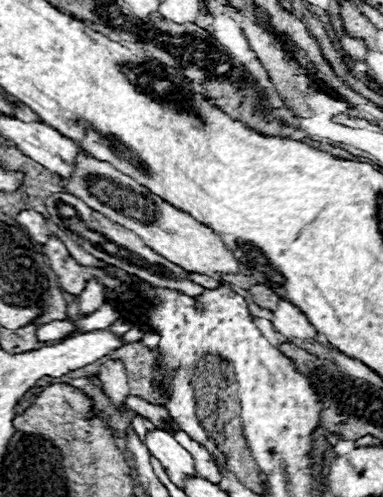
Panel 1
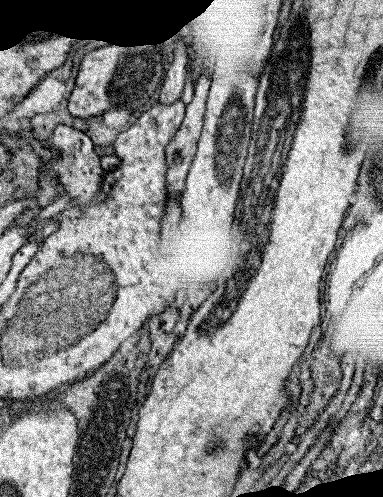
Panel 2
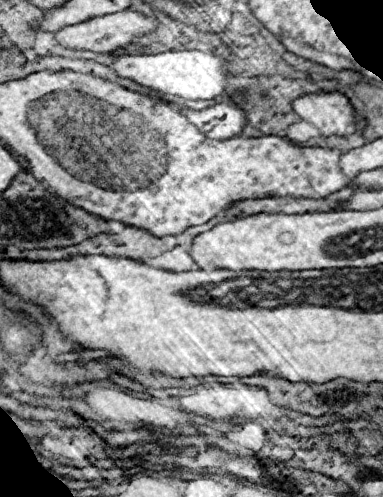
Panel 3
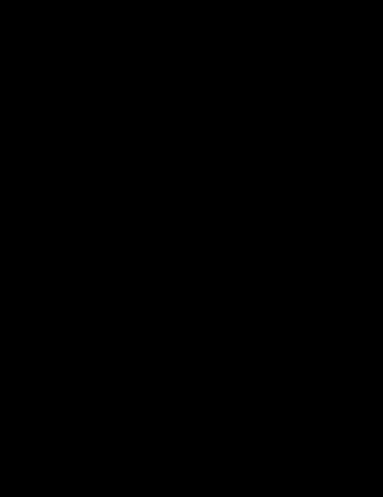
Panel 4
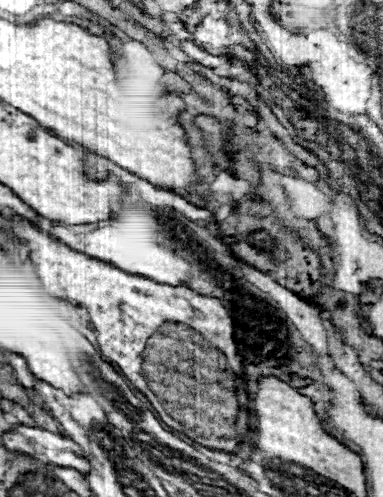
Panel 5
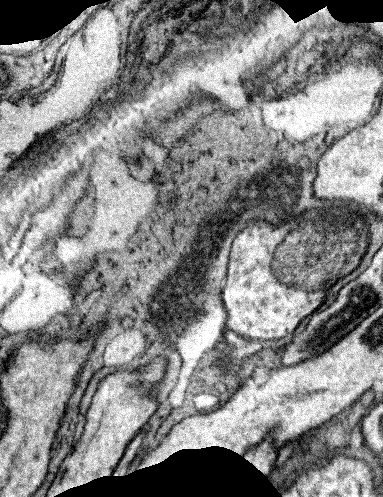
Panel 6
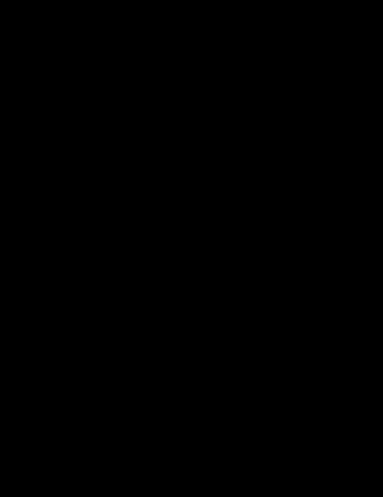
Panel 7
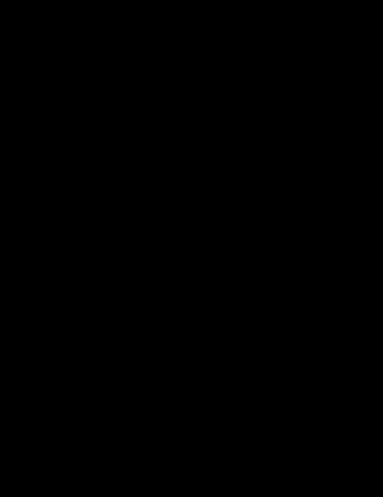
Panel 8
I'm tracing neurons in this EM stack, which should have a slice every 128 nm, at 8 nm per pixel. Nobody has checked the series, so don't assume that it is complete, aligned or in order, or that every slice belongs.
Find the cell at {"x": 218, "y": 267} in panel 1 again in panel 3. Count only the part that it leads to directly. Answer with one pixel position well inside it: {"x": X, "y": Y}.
{"x": 347, "y": 238}

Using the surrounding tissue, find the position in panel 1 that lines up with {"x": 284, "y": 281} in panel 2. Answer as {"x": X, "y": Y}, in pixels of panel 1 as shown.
{"x": 231, "y": 185}

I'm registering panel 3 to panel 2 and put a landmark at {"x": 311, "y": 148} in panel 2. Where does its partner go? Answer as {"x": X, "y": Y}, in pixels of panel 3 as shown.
{"x": 325, "y": 329}

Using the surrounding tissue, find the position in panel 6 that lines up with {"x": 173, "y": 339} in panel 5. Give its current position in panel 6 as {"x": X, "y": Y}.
{"x": 281, "y": 262}

